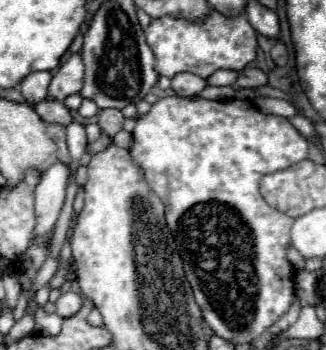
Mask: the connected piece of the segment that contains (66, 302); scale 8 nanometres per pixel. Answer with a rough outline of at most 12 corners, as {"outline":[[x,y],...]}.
{"outline":[[64,292],[56,300],[56,314],[74,316],[84,298],[78,292]]}

